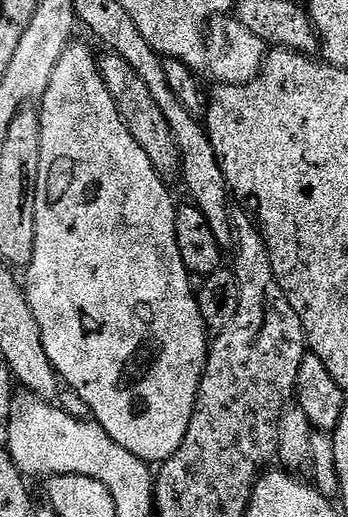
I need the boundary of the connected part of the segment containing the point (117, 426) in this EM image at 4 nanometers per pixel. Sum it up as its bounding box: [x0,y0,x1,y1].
[23,44,210,464]

